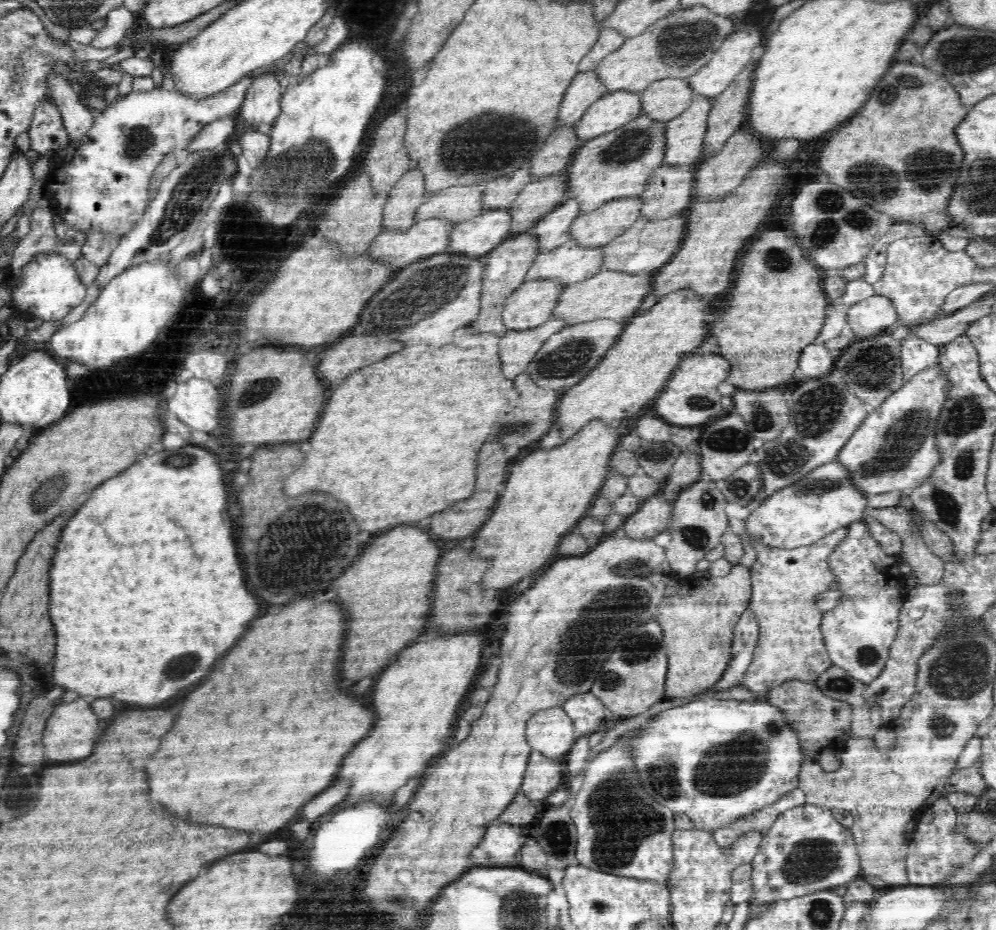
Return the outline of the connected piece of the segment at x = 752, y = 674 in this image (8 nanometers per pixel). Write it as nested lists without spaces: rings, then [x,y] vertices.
[[[844,526],[810,545],[791,550],[764,546],[747,532],[739,535],[748,540],[758,553],[750,568],[749,606],[760,623],[759,637],[752,662],[741,680],[741,685],[754,692],[755,698],[764,698],[771,688],[789,680],[814,683],[833,665],[821,631],[824,612],[817,609],[815,602],[817,596],[826,592],[835,581],[833,570],[829,567],[830,554],[834,554],[834,548],[847,537],[847,532],[848,527]]]

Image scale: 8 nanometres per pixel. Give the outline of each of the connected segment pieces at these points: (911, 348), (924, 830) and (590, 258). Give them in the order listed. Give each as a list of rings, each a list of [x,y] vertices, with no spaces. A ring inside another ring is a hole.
[[[910,331],[901,344],[903,380],[908,382],[918,372],[926,370],[928,366],[934,366],[938,355],[939,347],[914,336]]]
[[[945,796],[932,802],[930,808],[933,814],[932,822],[918,821],[907,846],[906,872],[912,885],[937,886],[942,880],[950,878],[956,872],[956,868],[972,862],[974,854],[978,854],[979,850],[974,841],[956,831],[958,812],[956,812],[956,808],[950,806]]]
[[[570,239],[550,252],[539,254],[526,273],[525,282],[556,279],[567,287],[598,274],[603,258],[602,247],[582,248]]]

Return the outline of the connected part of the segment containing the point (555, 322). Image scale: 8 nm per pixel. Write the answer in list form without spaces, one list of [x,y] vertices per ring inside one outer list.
[[[551,318],[540,326],[528,330],[510,330],[506,332],[504,346],[500,350],[500,362],[502,362],[502,376],[514,380],[518,374],[522,374],[528,366],[528,362],[536,356],[542,345],[565,327],[564,321],[559,318]]]

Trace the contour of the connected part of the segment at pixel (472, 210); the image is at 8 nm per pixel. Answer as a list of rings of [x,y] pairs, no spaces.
[[[485,184],[450,186],[428,194],[416,209],[413,224],[426,218],[445,218],[450,222],[462,222],[478,216],[482,211],[482,196]]]

